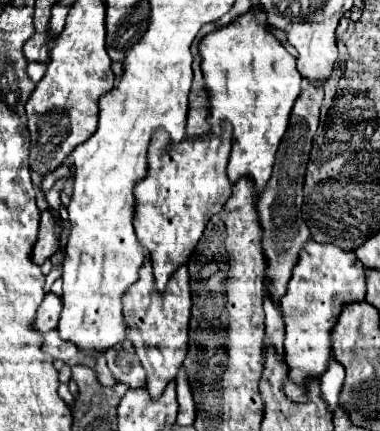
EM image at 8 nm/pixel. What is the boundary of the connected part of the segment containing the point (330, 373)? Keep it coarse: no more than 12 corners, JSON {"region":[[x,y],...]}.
{"region":[[333,357],[321,375],[321,391],[335,411],[345,369]]}

